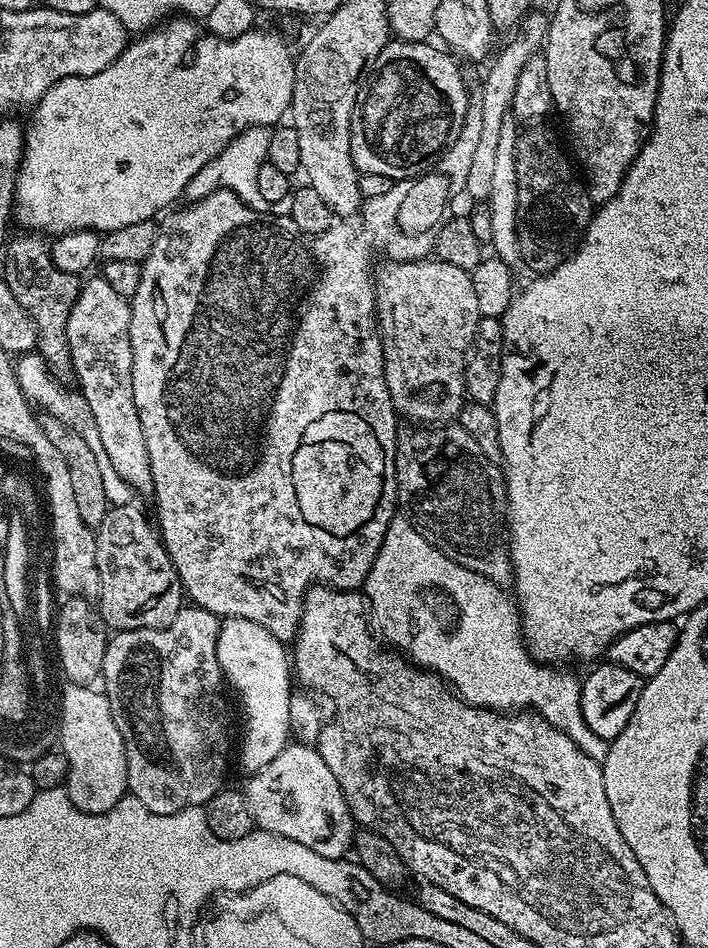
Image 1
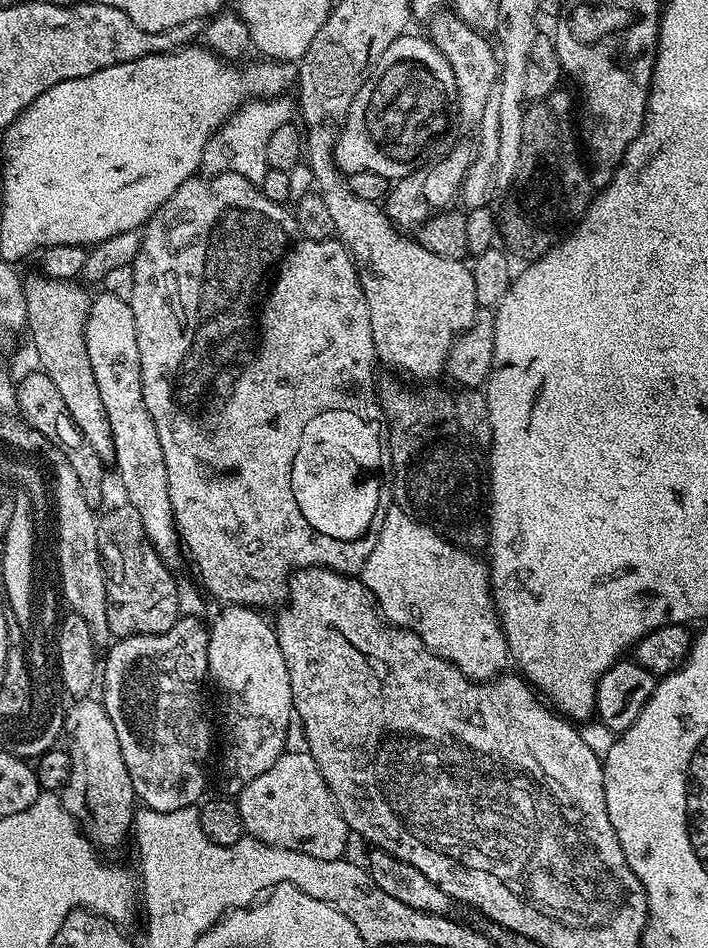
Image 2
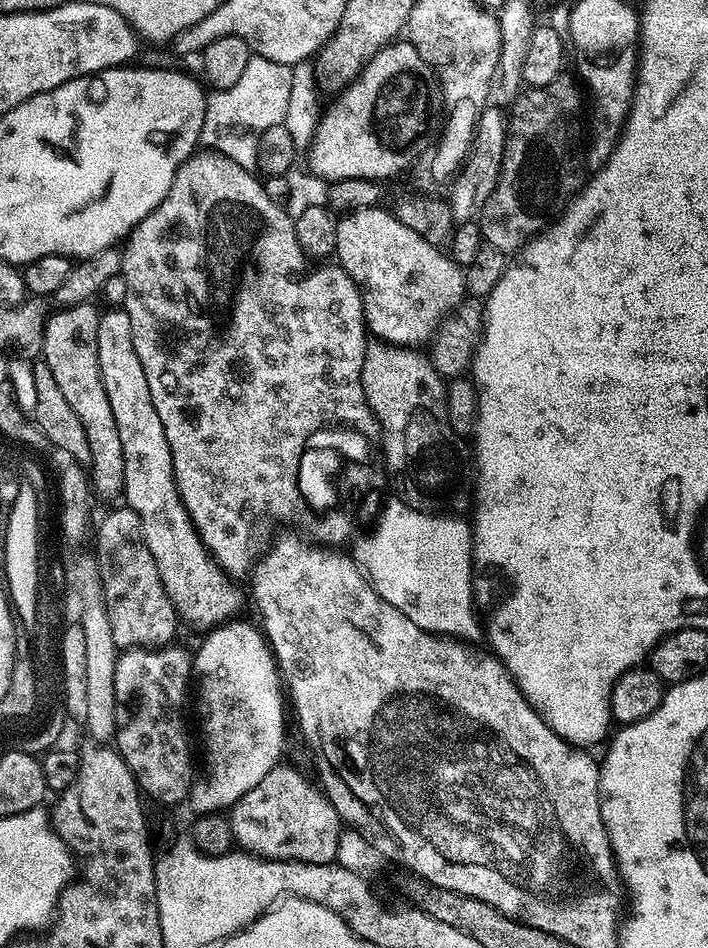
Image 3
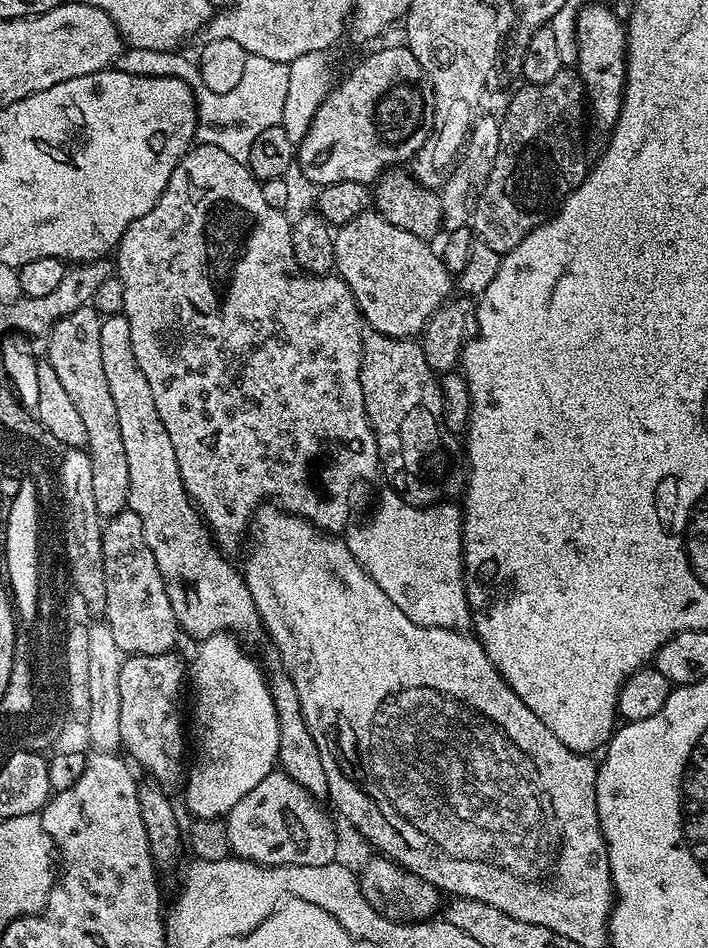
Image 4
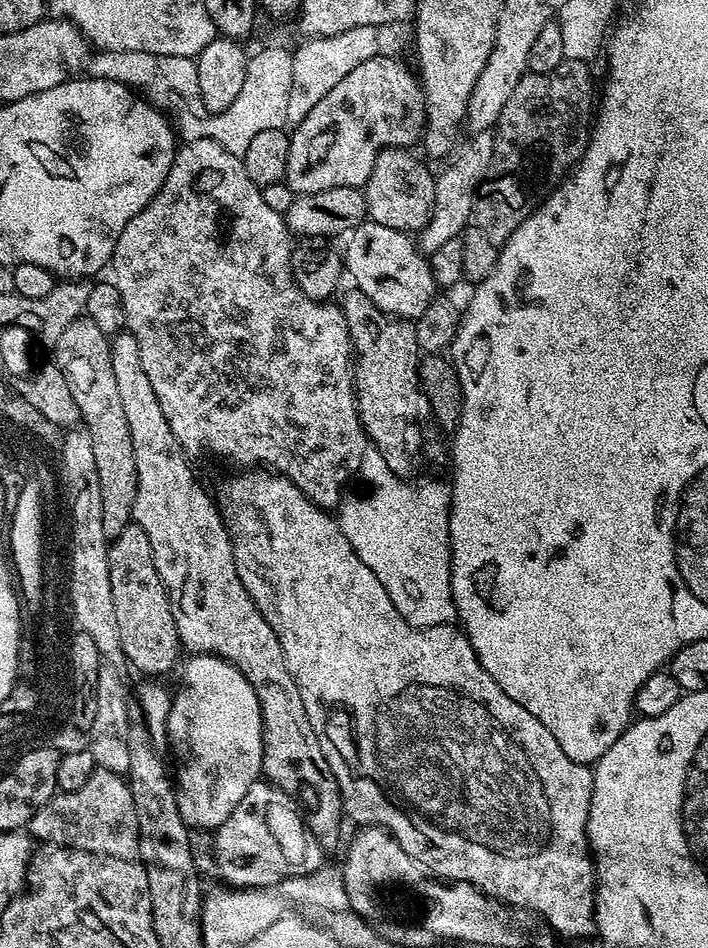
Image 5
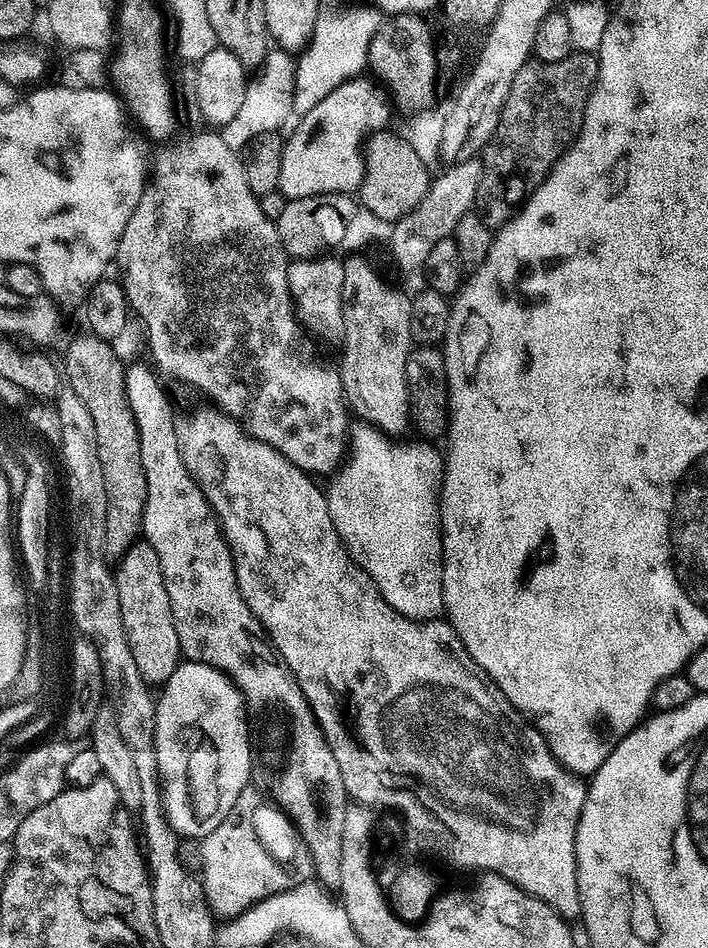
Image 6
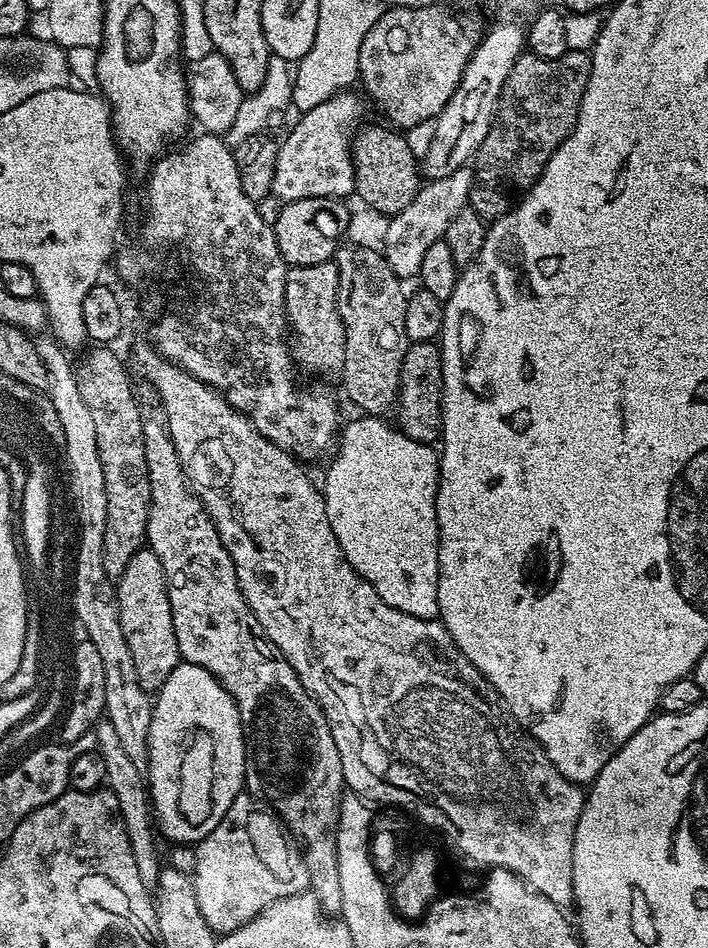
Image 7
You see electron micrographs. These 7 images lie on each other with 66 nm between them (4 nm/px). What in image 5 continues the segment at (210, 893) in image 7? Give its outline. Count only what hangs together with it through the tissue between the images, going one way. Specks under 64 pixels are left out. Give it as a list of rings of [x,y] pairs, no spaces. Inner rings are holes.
[[[257,782],[246,790],[242,802],[234,806],[230,818],[222,822],[222,826],[215,829],[215,871],[225,885],[234,888],[265,888],[270,884],[277,884],[291,876],[305,876],[314,874],[318,869],[325,867],[326,849],[314,838],[308,829],[301,809],[292,797],[287,796],[281,788],[276,788],[267,782]]]

